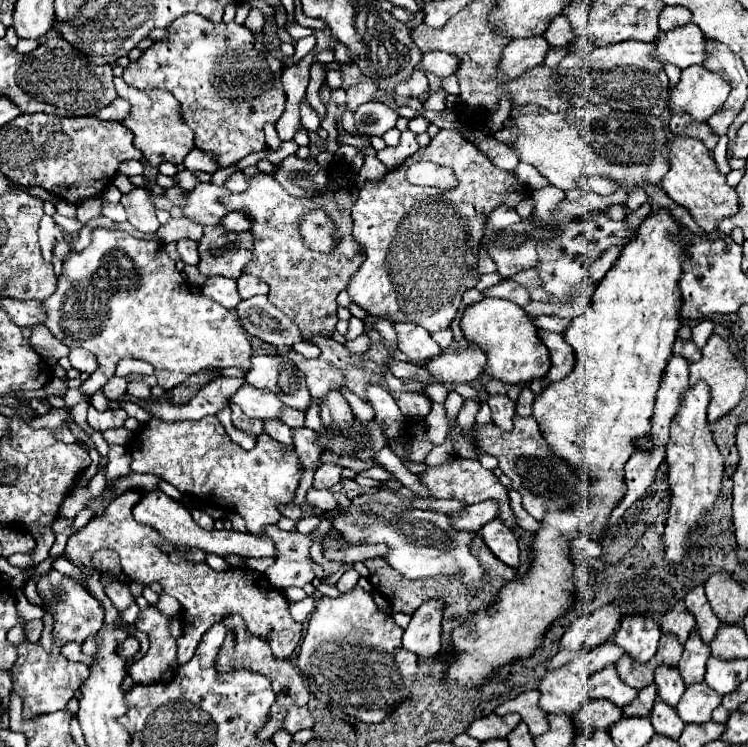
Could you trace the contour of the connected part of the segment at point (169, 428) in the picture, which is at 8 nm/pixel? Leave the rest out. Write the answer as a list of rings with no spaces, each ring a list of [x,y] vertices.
[[[203,417],[199,421],[175,421],[165,423],[159,419],[149,419],[143,429],[137,431],[135,445],[131,447],[133,463],[131,469],[137,473],[153,473],[165,481],[169,481],[175,489],[179,489],[185,495],[195,495],[203,499],[211,499],[213,503],[221,505],[223,509],[237,511],[249,533],[259,535],[267,523],[277,523],[281,513],[277,511],[279,503],[291,503],[295,499],[295,491],[301,481],[303,465],[295,453],[293,445],[283,445],[267,433],[257,437],[257,445],[251,451],[245,451],[237,443],[233,443],[225,431],[225,427],[219,423],[217,417]]]

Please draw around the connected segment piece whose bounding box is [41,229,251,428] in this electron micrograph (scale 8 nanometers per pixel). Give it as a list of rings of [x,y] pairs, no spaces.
[[[95,229],[91,233],[89,247],[79,253],[67,253],[67,259],[63,259],[63,271],[59,275],[57,291],[41,305],[47,309],[45,327],[53,333],[55,339],[65,343],[69,349],[87,349],[99,361],[99,369],[80,386],[85,393],[84,398],[72,407],[74,421],[81,428],[88,424],[87,409],[91,396],[115,375],[117,361],[123,357],[133,357],[151,363],[155,367],[157,383],[165,391],[177,387],[189,375],[195,375],[207,367],[241,367],[245,371],[251,369],[251,345],[235,313],[221,305],[215,305],[215,301],[205,295],[193,295],[189,283],[175,269],[175,261],[169,259],[161,243],[157,241],[143,241],[113,229]]]

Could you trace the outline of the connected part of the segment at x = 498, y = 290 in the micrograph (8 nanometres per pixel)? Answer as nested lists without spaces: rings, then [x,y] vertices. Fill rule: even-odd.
[[[503,279],[501,283],[489,287],[483,291],[485,297],[499,297],[499,299],[507,299],[507,301],[513,301],[521,307],[525,307],[531,299],[529,299],[529,293],[527,289],[523,289],[519,283],[511,281],[511,279]]]

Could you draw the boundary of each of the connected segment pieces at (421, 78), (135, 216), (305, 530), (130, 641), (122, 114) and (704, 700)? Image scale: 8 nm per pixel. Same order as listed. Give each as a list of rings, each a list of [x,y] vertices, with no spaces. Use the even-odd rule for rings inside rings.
[[[415,69],[413,71],[413,75],[407,79],[407,81],[403,81],[401,85],[397,85],[395,87],[395,93],[397,95],[417,95],[417,97],[421,97],[421,93],[423,91],[427,91],[429,89],[429,85],[427,85],[427,75],[423,73],[423,71],[419,71],[419,69]]]
[[[135,187],[131,193],[121,197],[121,205],[127,209],[129,223],[141,233],[155,233],[161,223],[155,215],[149,191],[145,187]]]
[[[312,516],[299,520],[296,524],[296,530],[302,534],[308,534],[314,531],[320,522],[320,517]]]
[[[127,637],[127,641],[123,641],[123,645],[119,645],[119,655],[125,657],[125,659],[129,659],[129,657],[133,657],[139,649],[141,649],[139,641],[137,641],[135,637]]]
[[[117,97],[111,105],[95,111],[95,115],[99,119],[111,119],[111,121],[123,121],[127,117],[127,111],[129,111],[129,105],[127,101],[123,101],[121,97]]]
[[[703,681],[697,685],[687,685],[681,701],[677,703],[677,711],[685,723],[705,723],[711,721],[711,713],[719,701],[721,697]]]

